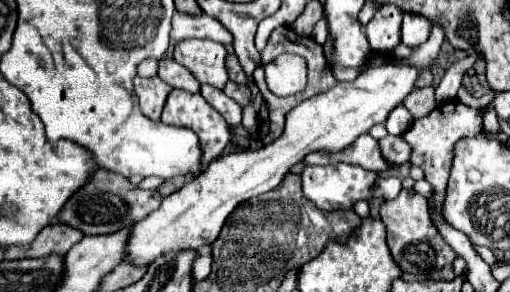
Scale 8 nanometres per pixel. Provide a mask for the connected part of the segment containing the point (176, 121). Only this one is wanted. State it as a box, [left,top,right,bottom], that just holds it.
[161,90,229,169]

